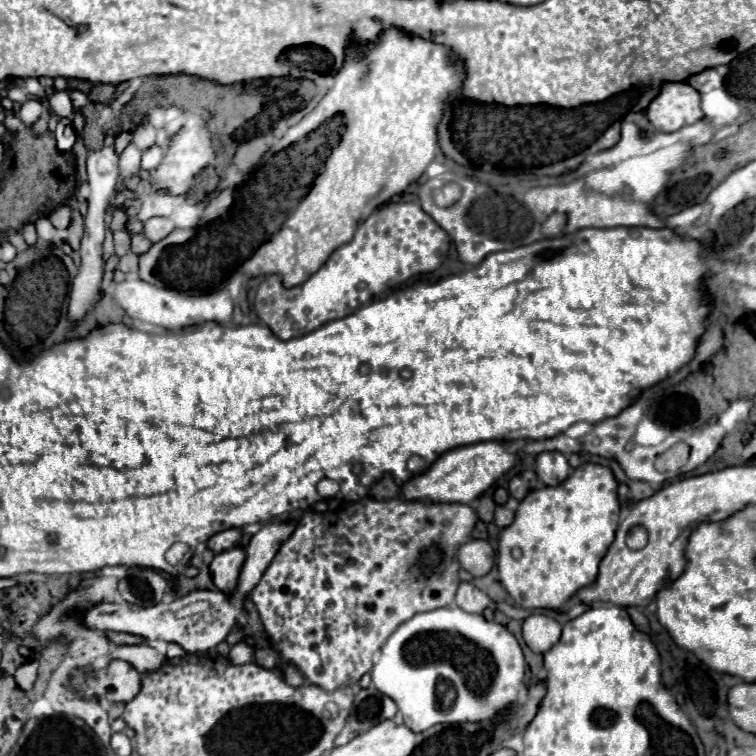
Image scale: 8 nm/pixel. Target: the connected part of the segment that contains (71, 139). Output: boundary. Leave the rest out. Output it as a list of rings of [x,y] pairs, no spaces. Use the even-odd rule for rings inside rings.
[[[60,119],[54,135],[56,135],[56,149],[60,153],[70,153],[72,145],[76,143],[76,133],[74,133],[72,121],[70,119]]]

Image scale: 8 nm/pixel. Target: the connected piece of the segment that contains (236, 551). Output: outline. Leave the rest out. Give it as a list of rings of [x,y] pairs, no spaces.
[[[236,545],[228,551],[222,551],[214,557],[214,561],[210,563],[210,575],[212,575],[214,585],[220,591],[232,593],[236,589],[238,575],[240,575],[240,569],[244,565],[244,559],[246,559],[246,551],[240,545]]]

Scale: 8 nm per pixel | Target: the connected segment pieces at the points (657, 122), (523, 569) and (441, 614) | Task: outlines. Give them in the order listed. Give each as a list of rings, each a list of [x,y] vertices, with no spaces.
[[[664,83],[660,95],[648,105],[646,117],[660,133],[672,133],[704,119],[700,93],[688,83]]]
[[[582,463],[566,481],[556,487],[530,491],[518,505],[514,521],[500,531],[498,537],[498,575],[508,595],[524,609],[562,609],[562,605],[582,587],[598,577],[598,565],[614,541],[620,517],[618,481],[610,467],[598,463]]]
[[[460,607],[426,611],[424,615],[414,615],[408,623],[402,623],[384,643],[370,671],[376,689],[396,701],[404,725],[416,733],[438,723],[464,723],[508,715],[508,703],[518,701],[524,673],[526,663],[516,637],[504,625],[486,621],[482,615],[466,613]]]

